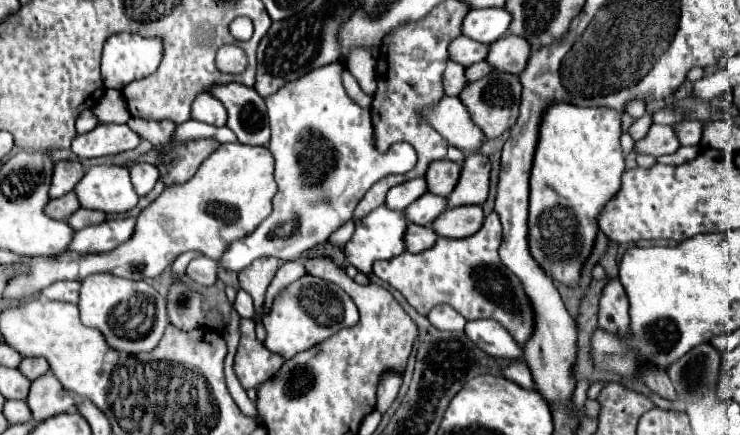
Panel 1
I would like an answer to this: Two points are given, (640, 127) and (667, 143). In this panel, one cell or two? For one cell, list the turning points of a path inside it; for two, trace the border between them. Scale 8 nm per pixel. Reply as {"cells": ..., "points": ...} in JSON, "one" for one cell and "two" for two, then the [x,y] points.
{"cells":"two","points":[[636,141],[641,140],[648,133],[648,130],[651,128],[651,125],[653,123]]}

